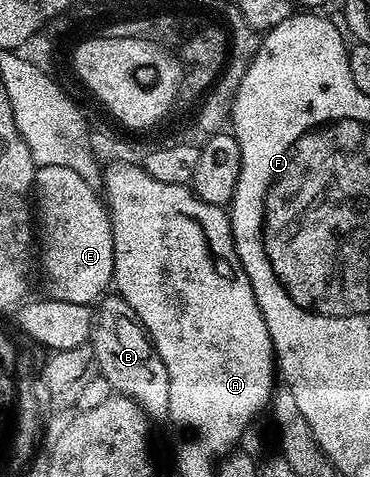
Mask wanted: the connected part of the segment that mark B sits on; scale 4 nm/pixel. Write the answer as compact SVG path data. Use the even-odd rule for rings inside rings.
M107 295L98 302L93 313L89 344L95 352L98 372L105 379L109 379L116 394L137 402L148 418L167 417L169 377L165 371L165 363L161 363L161 359L155 354L155 345L135 317L133 307L129 307L123 297Z

